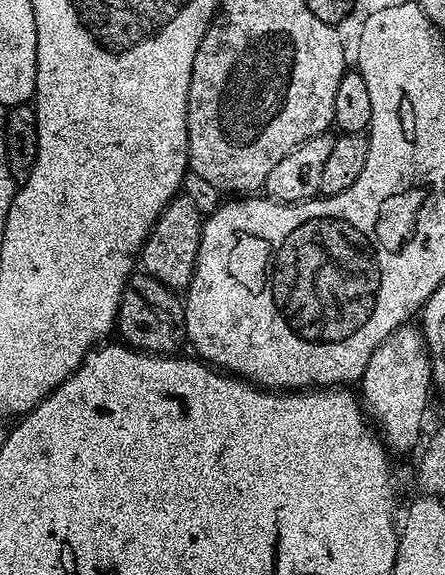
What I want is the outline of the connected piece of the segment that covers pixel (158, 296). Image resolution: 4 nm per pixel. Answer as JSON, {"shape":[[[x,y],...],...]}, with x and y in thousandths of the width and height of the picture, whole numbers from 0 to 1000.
{"shape":[[[328,473],[297,475],[272,515],[263,581],[294,607],[317,609],[324,616],[384,619],[409,610],[402,607],[416,602],[420,572],[404,513]]]}

